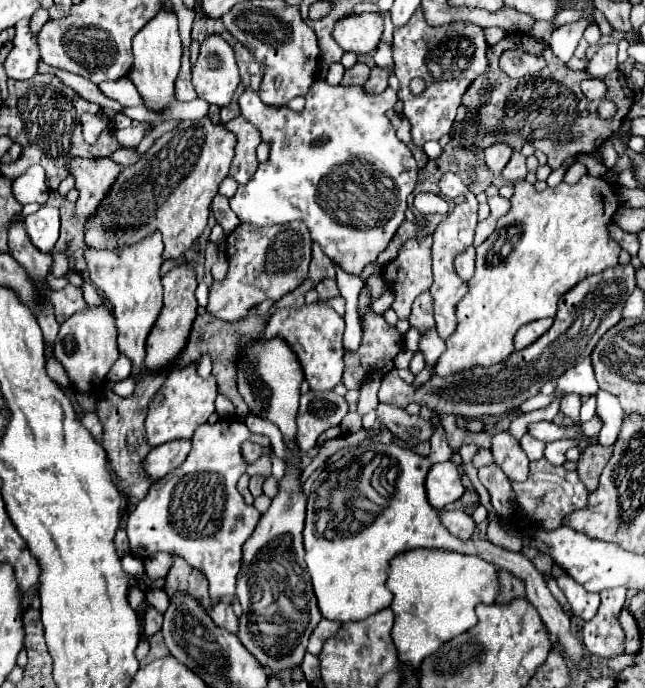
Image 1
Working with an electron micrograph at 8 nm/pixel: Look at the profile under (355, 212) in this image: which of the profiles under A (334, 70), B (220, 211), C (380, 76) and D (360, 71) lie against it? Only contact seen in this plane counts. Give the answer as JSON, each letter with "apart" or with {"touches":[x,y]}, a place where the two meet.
{"A":{"touches":[329,83]},"B":{"touches":[233,211]},"C":{"touches":[371,93]},"D":{"touches":[350,85]}}

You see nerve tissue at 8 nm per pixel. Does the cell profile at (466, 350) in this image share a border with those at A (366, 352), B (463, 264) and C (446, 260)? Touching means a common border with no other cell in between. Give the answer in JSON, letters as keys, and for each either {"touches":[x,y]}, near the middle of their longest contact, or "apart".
{"A":"apart","B":{"touches":[474,265]},"C":{"touches":[456,306]}}

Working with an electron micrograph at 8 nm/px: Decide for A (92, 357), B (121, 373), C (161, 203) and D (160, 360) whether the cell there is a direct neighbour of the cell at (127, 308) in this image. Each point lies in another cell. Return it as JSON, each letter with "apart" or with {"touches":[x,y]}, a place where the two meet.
{"A":{"touches":[117,331]},"B":{"touches":[128,360]},"C":{"touches":[134,244]},"D":{"touches":[154,322]}}

